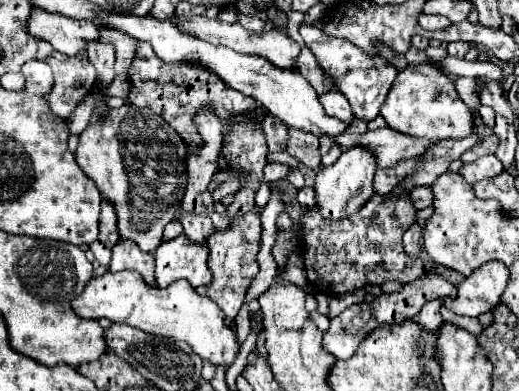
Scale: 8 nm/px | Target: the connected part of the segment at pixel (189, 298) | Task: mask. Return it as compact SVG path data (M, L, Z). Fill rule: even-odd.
M106 271L100 277L92 277L86 283L86 291L72 301L72 309L78 317L84 319L110 319L112 323L124 323L136 329L142 329L150 335L170 337L176 341L186 341L202 359L212 361L214 365L232 365L238 353L236 331L226 327L224 313L218 311L218 305L208 297L198 295L188 281L174 281L172 285L158 289L144 283L140 273Z

